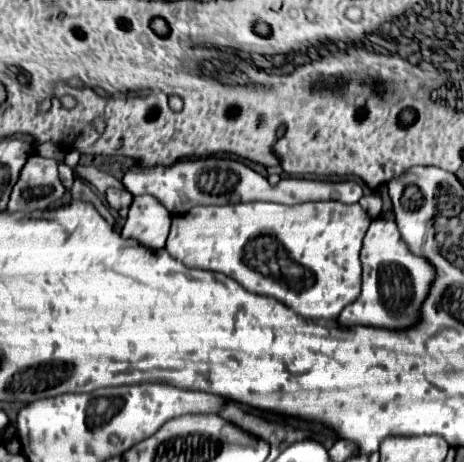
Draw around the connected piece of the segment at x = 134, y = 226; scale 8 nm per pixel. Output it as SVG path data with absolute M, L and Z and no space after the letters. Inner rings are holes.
M150 194L134 196L122 236L134 238L152 250L158 250L166 244L170 222L172 216L158 198L152 198Z

